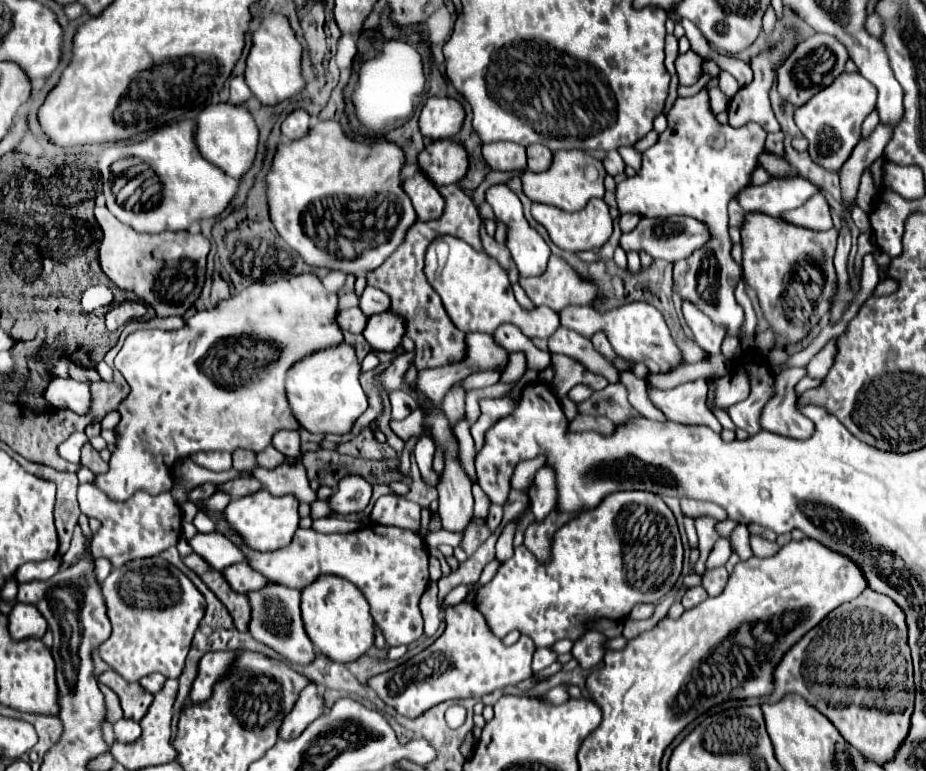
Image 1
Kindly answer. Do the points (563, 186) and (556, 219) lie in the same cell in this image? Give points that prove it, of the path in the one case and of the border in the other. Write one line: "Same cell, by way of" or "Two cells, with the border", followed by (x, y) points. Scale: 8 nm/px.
Two cells, with the border (533, 203), (554, 205), (556, 208), (561, 208), (566, 212), (579, 212), (586, 207), (586, 204), (592, 198), (603, 198)

